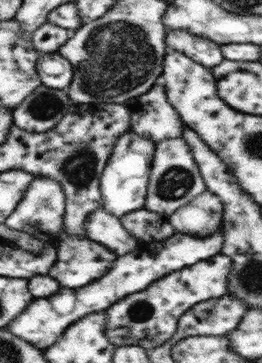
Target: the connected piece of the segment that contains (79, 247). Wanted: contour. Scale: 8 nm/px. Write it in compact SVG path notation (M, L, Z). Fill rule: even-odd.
M59 234L58 264L72 266L52 266L50 276L60 282L64 288L80 288L90 284L92 280L102 278L112 266L92 266L98 262L114 262L116 254L110 252L98 242L88 240L88 237Z

